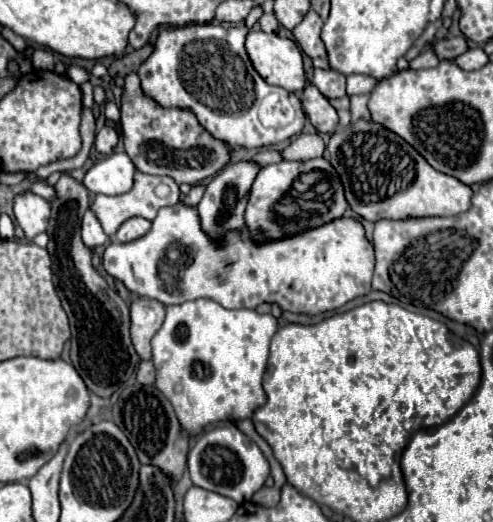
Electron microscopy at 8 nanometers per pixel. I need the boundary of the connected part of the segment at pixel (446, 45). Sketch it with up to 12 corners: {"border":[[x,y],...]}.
{"border":[[433,40],[431,50],[439,60],[457,58],[467,50],[467,40]]}

